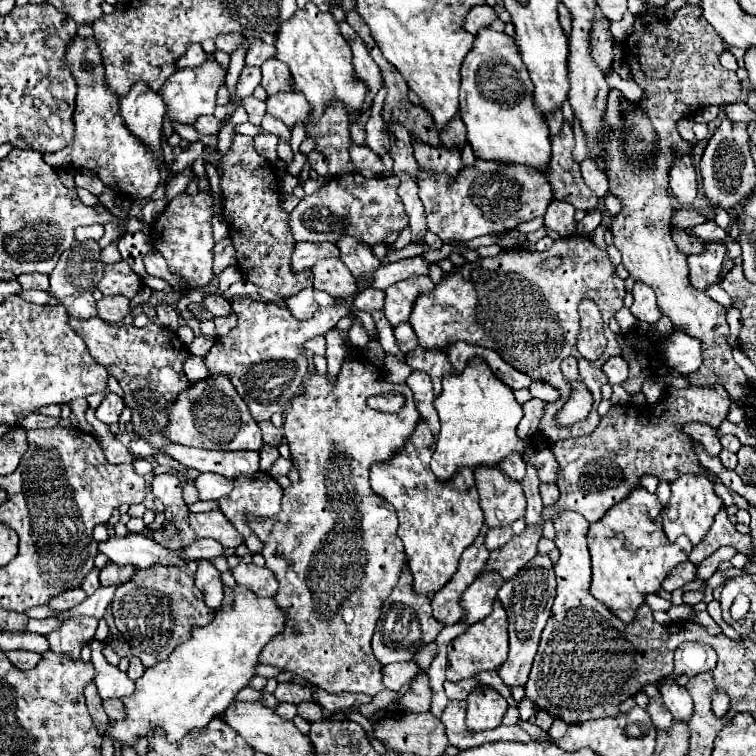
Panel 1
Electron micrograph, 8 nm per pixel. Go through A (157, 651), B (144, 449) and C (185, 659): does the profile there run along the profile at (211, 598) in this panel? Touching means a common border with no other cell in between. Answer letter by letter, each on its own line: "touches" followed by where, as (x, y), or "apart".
A: touches (199, 589)
B: apart
C: touches (223, 598)

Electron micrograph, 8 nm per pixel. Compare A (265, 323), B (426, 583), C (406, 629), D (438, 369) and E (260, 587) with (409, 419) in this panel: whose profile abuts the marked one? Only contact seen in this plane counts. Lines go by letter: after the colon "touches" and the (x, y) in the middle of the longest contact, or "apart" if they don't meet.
A: touches (299, 391)
B: touches (385, 498)
C: touches (380, 616)
D: apart
E: touches (275, 579)

